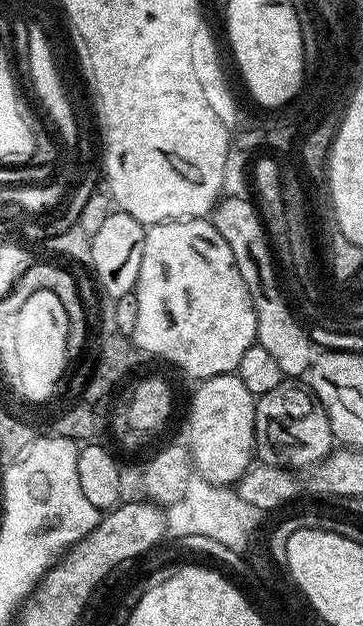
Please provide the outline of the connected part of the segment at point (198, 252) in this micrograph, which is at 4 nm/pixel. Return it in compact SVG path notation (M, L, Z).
M183 218L181 220L167 220L155 222L146 226L144 236L144 256L140 256L140 276L138 285L133 291L136 296L136 328L132 335L135 345L143 355L155 354L174 366L179 366L186 374L191 374L194 380L215 378L221 374L232 374L237 371L244 352L256 345L258 333L256 332L256 308L252 304L252 296L248 292L248 284L244 284L244 276L240 276L240 268L236 268L236 260L232 256L232 248L224 241L224 236L216 232L213 221L206 218Z

